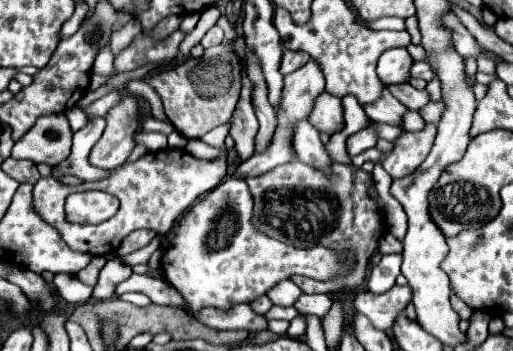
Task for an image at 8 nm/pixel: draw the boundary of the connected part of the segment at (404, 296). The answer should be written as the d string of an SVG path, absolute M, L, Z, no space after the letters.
M395 285L387 293L371 293L371 291L361 291L353 299L355 311L363 313L369 317L375 329L389 331L393 327L393 321L399 313L403 313L405 305L411 301L411 289Z

